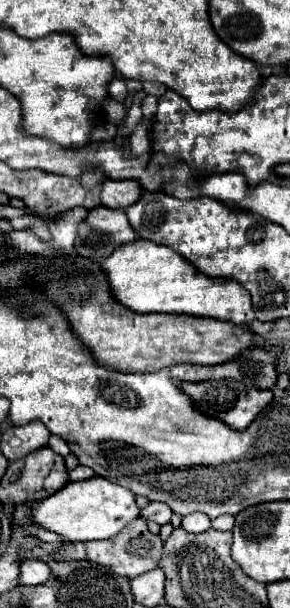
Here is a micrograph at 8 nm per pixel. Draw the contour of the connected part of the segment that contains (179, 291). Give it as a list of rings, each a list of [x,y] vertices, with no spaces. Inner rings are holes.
[[[135,240],[119,246],[103,260],[109,284],[117,300],[135,312],[183,312],[191,316],[207,316],[233,324],[251,324],[255,310],[249,292],[231,278],[209,278],[189,266],[181,254],[149,240]]]

